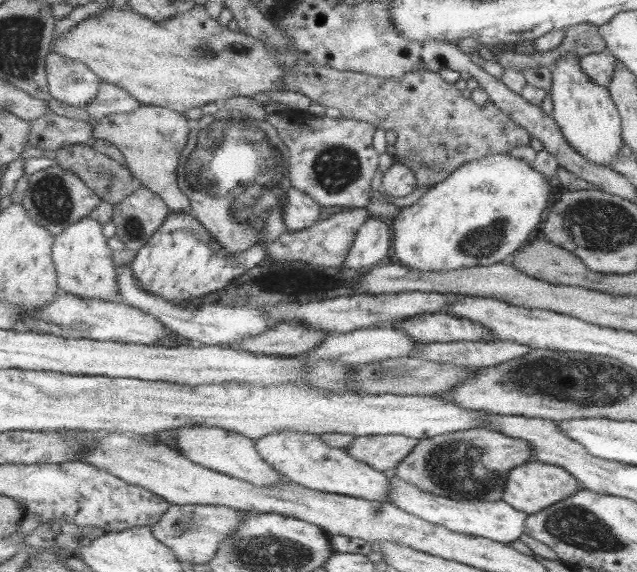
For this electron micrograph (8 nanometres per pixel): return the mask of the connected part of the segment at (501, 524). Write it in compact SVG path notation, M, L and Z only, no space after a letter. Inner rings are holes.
M394 470L387 471L385 474L390 477L390 483L392 483L389 501L404 512L413 513L414 516L421 517L422 520L429 521L430 524L443 525L444 528L450 529L452 532L481 536L481 538L502 544L513 542L522 534L527 514L512 508L502 499L476 504L452 500L450 497L438 496L418 489L414 485L406 484L406 481L402 481L396 476Z

